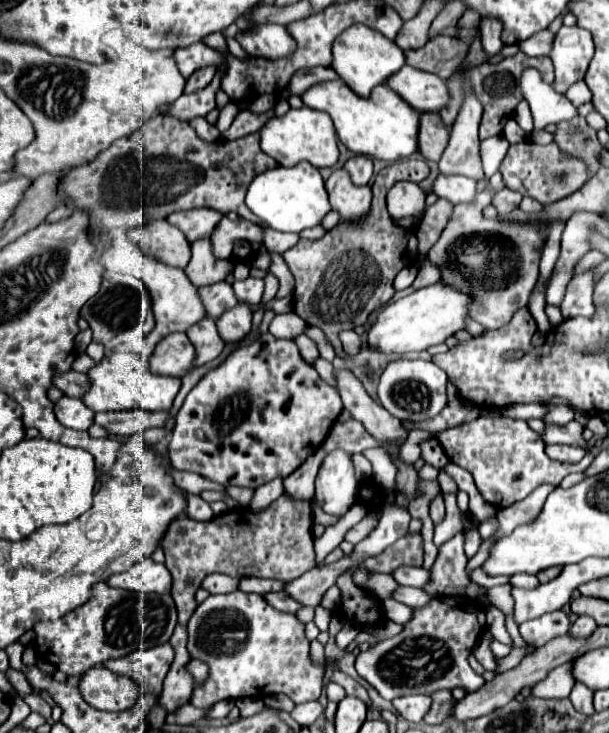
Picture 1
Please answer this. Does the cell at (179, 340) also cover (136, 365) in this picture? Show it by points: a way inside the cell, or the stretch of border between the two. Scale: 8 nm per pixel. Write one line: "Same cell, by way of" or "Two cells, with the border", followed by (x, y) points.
Two cells, with the border (149, 363), (151, 371), (153, 373), (156, 373), (157, 375), (181, 378)

